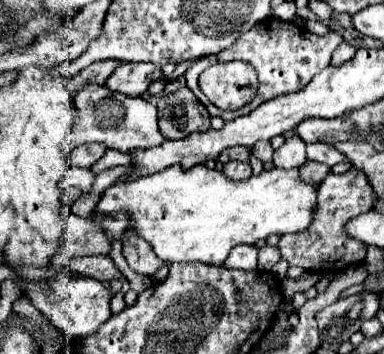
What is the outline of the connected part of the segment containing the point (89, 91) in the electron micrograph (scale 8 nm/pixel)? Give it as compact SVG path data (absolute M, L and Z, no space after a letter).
M93 85L83 87L75 101L77 109L75 125L69 131L63 147L65 147L65 159L69 163L71 151L83 143L105 143L109 149L119 149L123 153L129 153L131 149L147 149L155 147L157 143L163 143L161 131L157 131L157 107L141 97L127 97L121 93L111 95L111 91L105 85Z

